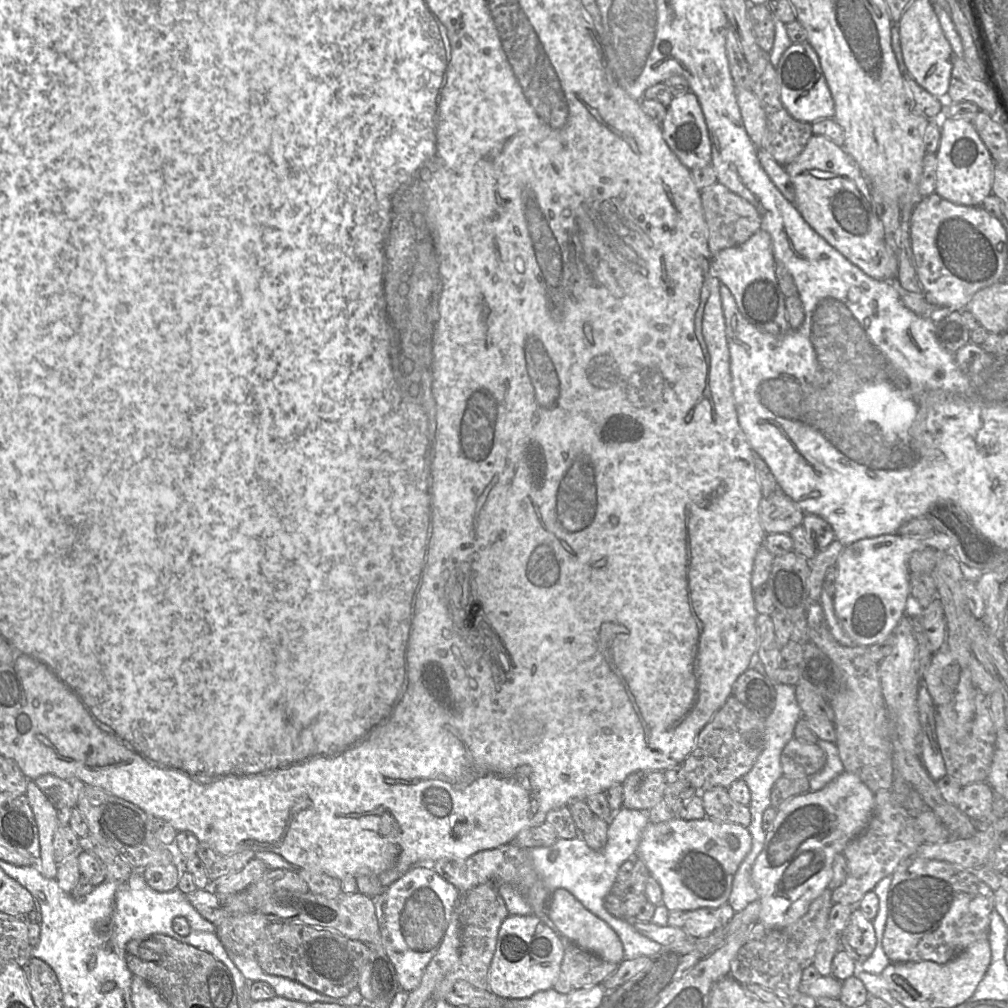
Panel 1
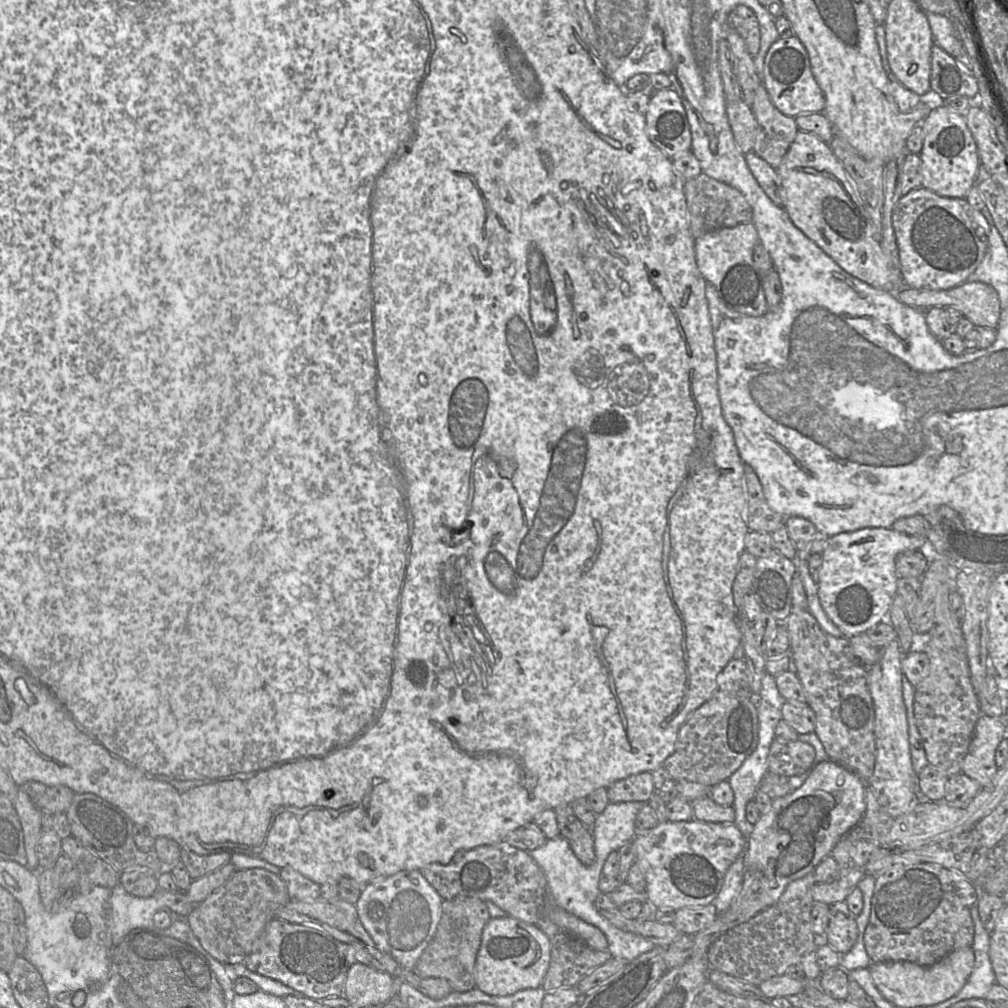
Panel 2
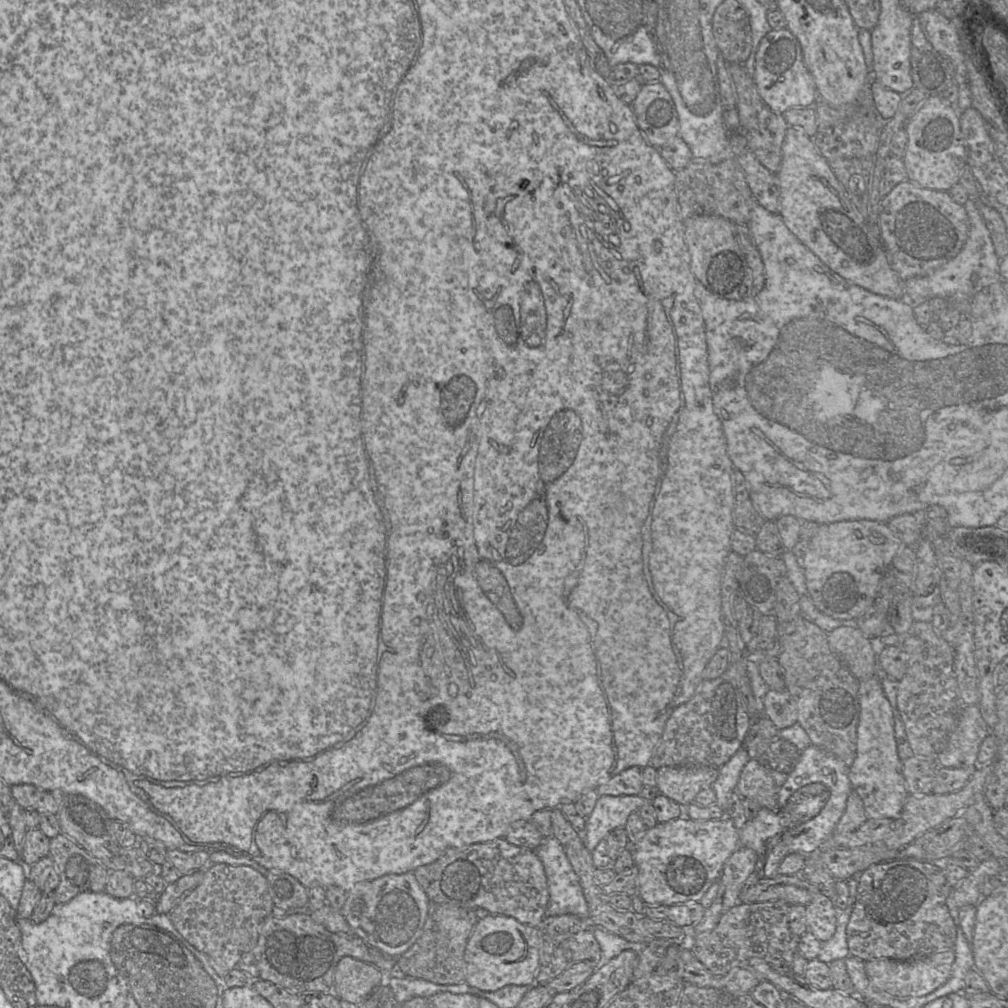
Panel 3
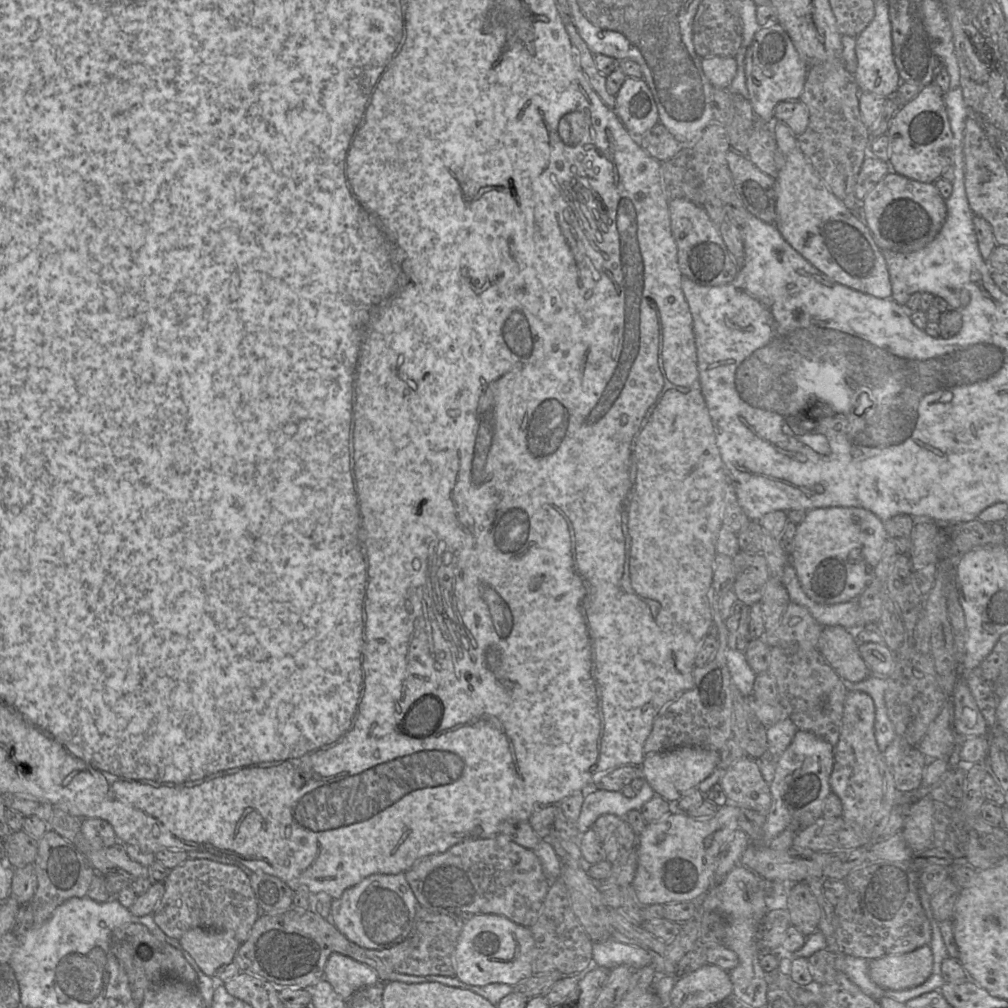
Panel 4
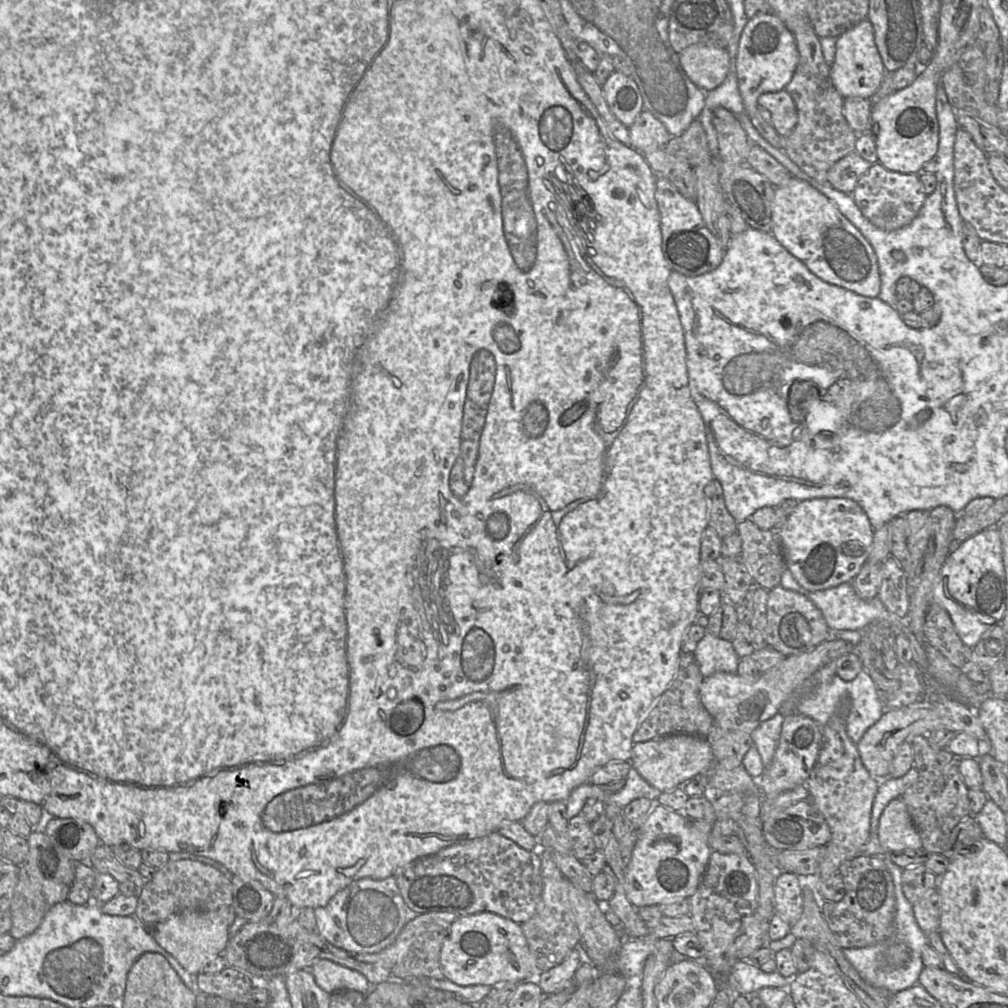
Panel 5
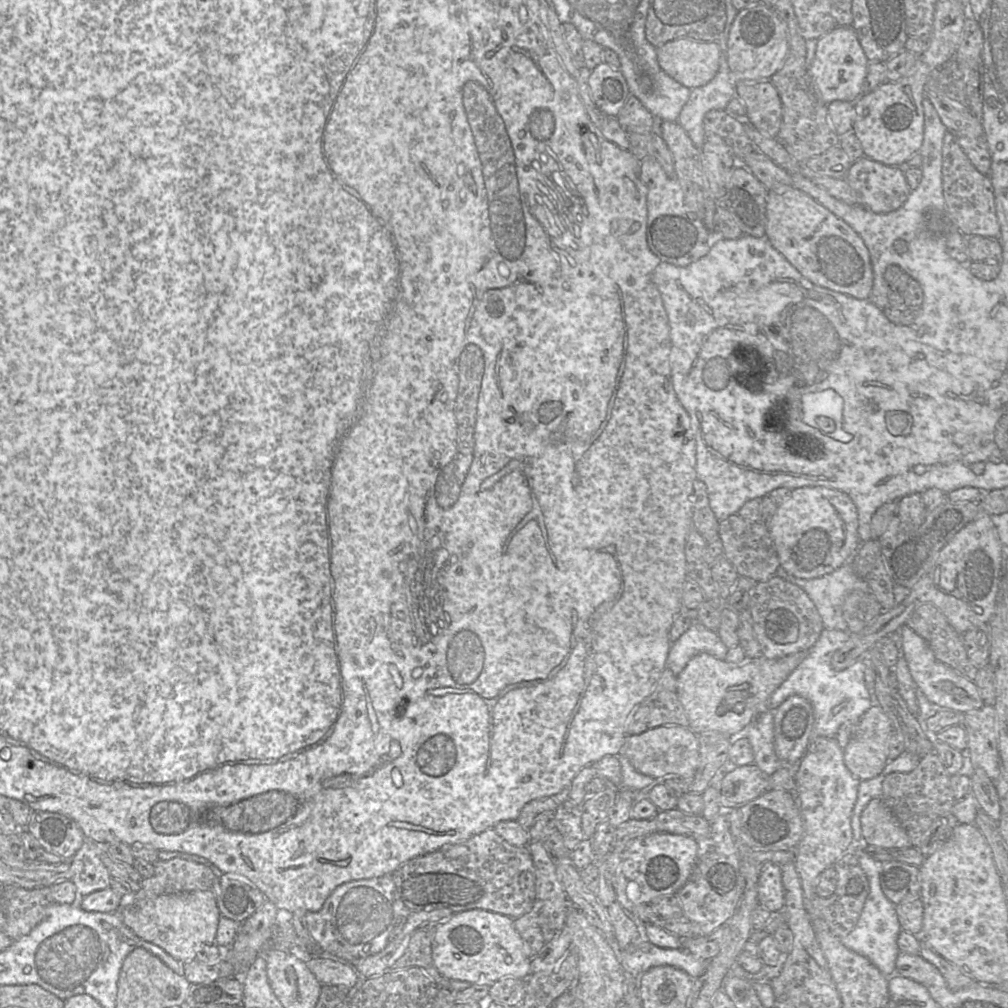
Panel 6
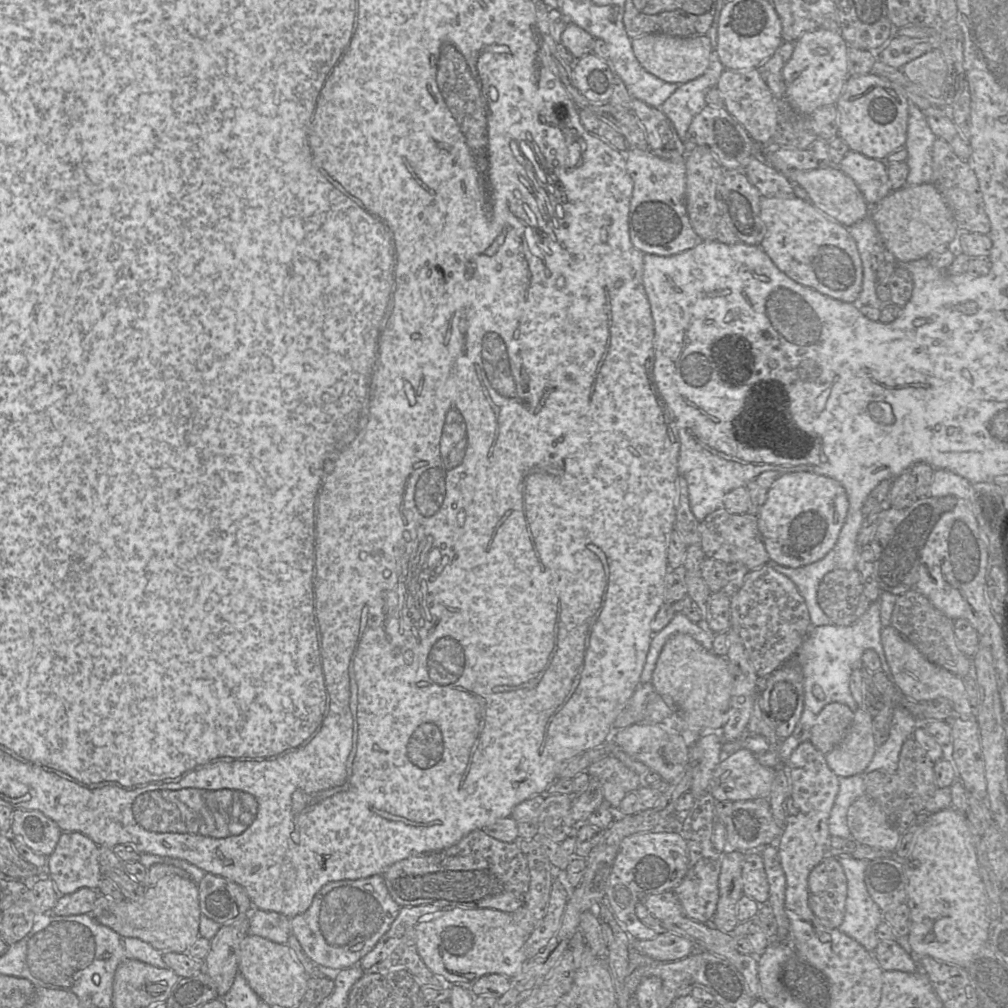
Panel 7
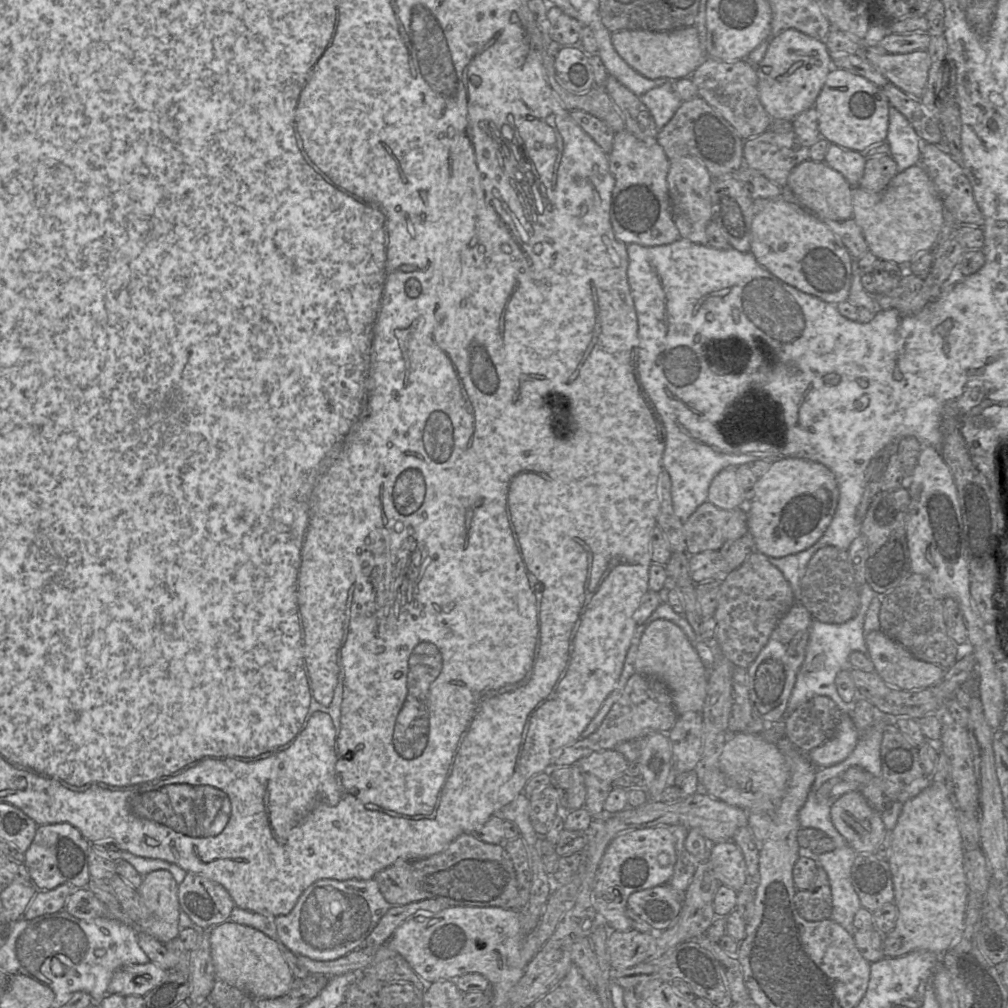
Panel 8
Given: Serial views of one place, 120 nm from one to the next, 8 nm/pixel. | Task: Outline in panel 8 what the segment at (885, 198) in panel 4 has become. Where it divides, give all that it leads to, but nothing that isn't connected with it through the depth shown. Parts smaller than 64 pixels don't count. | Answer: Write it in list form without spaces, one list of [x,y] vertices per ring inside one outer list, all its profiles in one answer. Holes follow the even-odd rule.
[[[829,144],[824,163],[839,172],[852,187],[858,187],[864,173],[866,160],[860,152]]]

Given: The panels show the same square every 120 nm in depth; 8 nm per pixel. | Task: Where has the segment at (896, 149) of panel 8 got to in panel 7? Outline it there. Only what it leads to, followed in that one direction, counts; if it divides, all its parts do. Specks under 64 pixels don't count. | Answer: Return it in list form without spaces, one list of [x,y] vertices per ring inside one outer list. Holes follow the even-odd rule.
[[[909,102],[907,138],[904,145],[908,154],[905,163],[909,174],[905,186],[931,182],[932,147],[936,139],[923,112],[914,103]]]

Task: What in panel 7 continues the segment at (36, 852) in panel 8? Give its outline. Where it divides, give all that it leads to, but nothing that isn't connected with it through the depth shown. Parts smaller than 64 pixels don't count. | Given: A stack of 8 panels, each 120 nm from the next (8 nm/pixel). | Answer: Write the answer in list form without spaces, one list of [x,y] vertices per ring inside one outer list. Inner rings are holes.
[[[62,832],[53,853],[48,856],[47,876],[55,883],[60,894],[71,894],[80,888],[97,890],[102,878],[98,861],[99,846],[80,832]]]

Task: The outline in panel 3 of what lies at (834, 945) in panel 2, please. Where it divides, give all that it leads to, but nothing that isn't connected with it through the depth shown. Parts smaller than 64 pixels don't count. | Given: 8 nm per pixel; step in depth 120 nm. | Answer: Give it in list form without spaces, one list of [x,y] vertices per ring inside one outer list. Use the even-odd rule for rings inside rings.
[[[819,894],[805,908],[808,932],[821,942],[831,939],[836,931],[838,915],[832,900]]]

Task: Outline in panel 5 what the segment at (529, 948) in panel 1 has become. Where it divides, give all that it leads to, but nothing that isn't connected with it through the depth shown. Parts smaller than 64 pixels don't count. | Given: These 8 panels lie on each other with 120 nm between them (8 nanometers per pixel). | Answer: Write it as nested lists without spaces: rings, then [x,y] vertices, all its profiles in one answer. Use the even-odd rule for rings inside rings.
[[[491,912],[461,915],[450,925],[440,964],[445,978],[461,986],[520,983],[539,974],[521,925]]]

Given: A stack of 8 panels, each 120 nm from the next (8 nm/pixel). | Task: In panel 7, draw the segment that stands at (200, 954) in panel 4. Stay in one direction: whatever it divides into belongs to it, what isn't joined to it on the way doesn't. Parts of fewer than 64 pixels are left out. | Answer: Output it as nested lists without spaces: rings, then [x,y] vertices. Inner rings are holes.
[[[168,875],[145,889],[141,899],[117,901],[99,895],[88,914],[97,923],[107,926],[124,937],[140,939],[164,952],[186,954],[188,948],[200,937],[202,916],[197,884],[187,877]]]

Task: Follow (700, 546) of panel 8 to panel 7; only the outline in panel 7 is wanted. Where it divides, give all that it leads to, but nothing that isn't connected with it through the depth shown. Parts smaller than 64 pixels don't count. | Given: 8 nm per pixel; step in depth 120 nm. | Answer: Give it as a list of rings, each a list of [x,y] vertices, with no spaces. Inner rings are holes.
[[[719,508],[700,521],[700,546],[706,558],[713,558],[726,563],[739,562],[749,571],[769,563],[770,557],[758,529],[757,517],[754,514],[731,514],[725,508]]]

